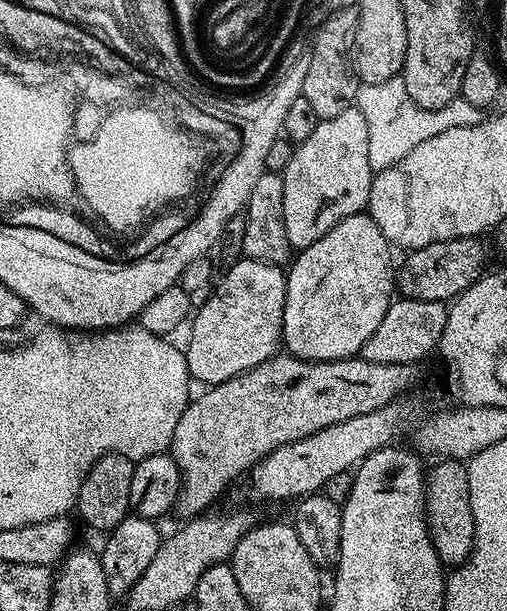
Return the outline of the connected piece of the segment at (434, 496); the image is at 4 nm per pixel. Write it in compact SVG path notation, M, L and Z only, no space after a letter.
M441 459L434 469L428 470L425 478L425 520L429 523L429 534L442 566L460 567L473 554L477 527L471 515L471 491L469 490L469 470L460 461Z

